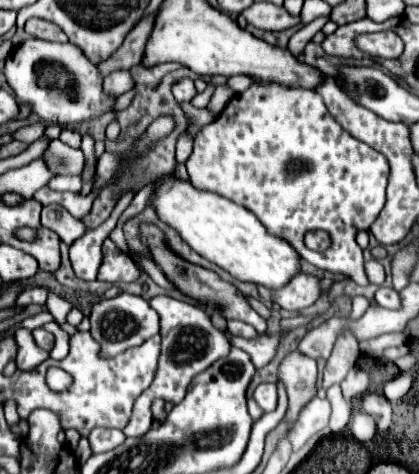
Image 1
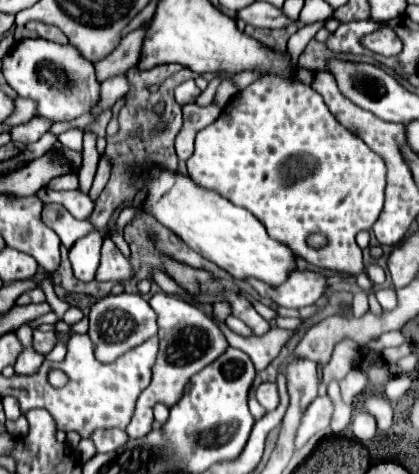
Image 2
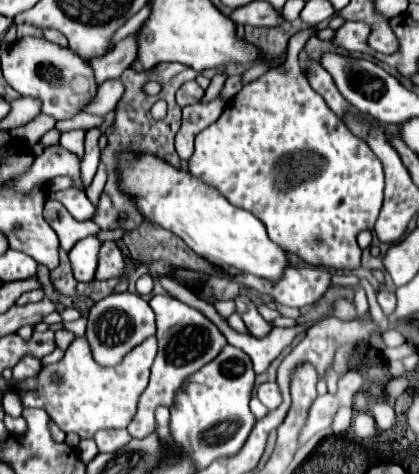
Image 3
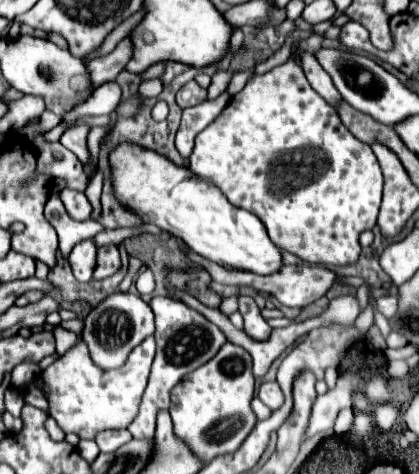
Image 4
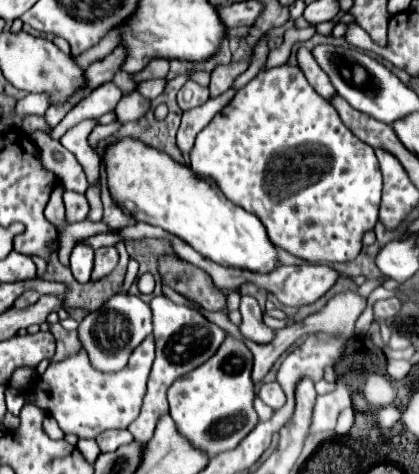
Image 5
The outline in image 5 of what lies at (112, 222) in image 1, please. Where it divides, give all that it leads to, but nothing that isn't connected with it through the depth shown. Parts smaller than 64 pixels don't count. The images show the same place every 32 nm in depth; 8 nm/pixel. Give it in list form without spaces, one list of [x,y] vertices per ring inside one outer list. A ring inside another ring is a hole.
[[[76,244],[70,254],[70,268],[78,282],[88,282],[94,268],[94,250],[88,244]]]

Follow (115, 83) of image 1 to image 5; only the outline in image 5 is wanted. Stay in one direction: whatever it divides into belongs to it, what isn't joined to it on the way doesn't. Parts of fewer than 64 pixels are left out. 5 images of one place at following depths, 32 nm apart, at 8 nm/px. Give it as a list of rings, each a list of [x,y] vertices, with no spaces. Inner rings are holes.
[[[114,82],[102,84],[100,88],[92,90],[76,108],[72,108],[72,110],[64,116],[64,120],[62,120],[56,128],[52,128],[52,132],[50,132],[48,136],[50,136],[52,140],[60,140],[62,134],[64,134],[68,128],[76,126],[78,122],[82,122],[82,120],[86,120],[86,118],[98,118],[98,116],[102,116],[102,114],[112,112],[112,110],[116,108],[116,104],[120,102],[120,98],[122,98],[122,92],[120,92],[120,88],[118,88]]]

